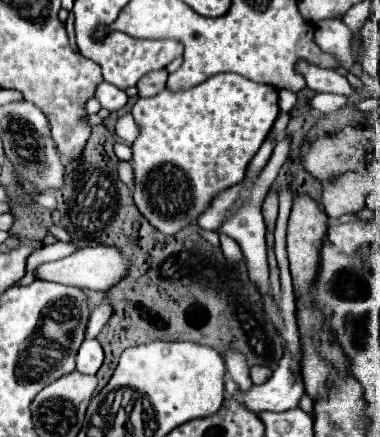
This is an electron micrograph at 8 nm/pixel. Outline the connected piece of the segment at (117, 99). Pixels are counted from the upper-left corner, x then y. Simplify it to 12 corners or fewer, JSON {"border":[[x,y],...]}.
{"border":[[102,82],[96,100],[102,108],[120,110],[128,96],[124,90]]}

